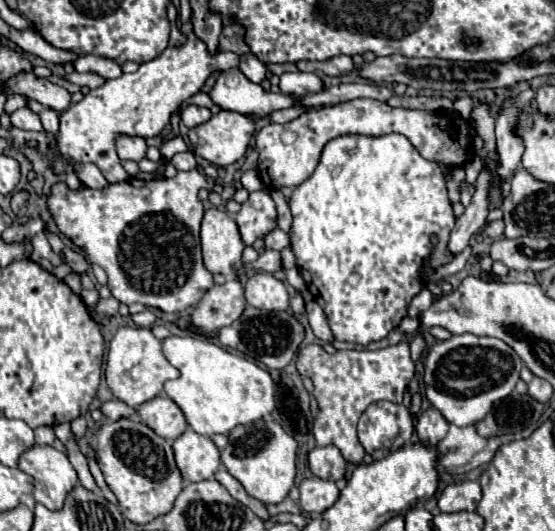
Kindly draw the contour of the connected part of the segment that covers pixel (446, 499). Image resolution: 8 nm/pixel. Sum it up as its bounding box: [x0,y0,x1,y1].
[438,480,482,512]

